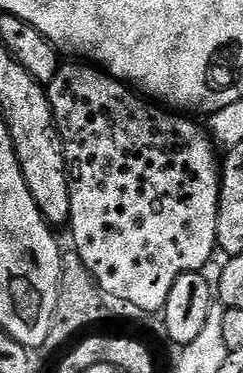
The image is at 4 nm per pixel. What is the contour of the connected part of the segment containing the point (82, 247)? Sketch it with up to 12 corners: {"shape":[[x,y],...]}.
{"shape":[[90,63],[46,86],[73,252],[161,314],[218,249],[220,153]]}

